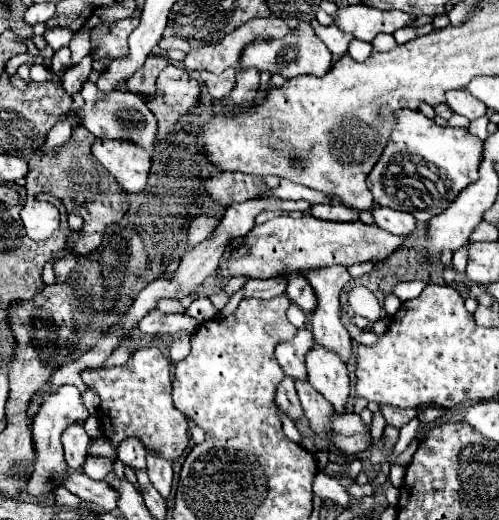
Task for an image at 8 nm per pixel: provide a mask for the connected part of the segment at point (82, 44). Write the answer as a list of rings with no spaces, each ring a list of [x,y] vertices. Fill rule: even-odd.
[[[82,27],[82,29],[80,29],[80,35],[74,37],[72,65],[76,65],[88,51],[90,51],[90,29],[88,29],[88,27]]]

